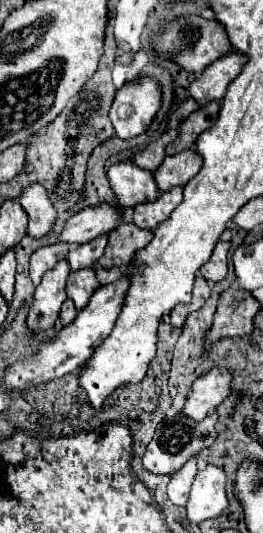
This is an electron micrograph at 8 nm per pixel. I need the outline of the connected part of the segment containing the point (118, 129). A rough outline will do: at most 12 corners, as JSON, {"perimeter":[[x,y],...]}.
{"perimeter":[[154,78],[116,92],[110,122],[118,138],[134,138],[160,110]]}

